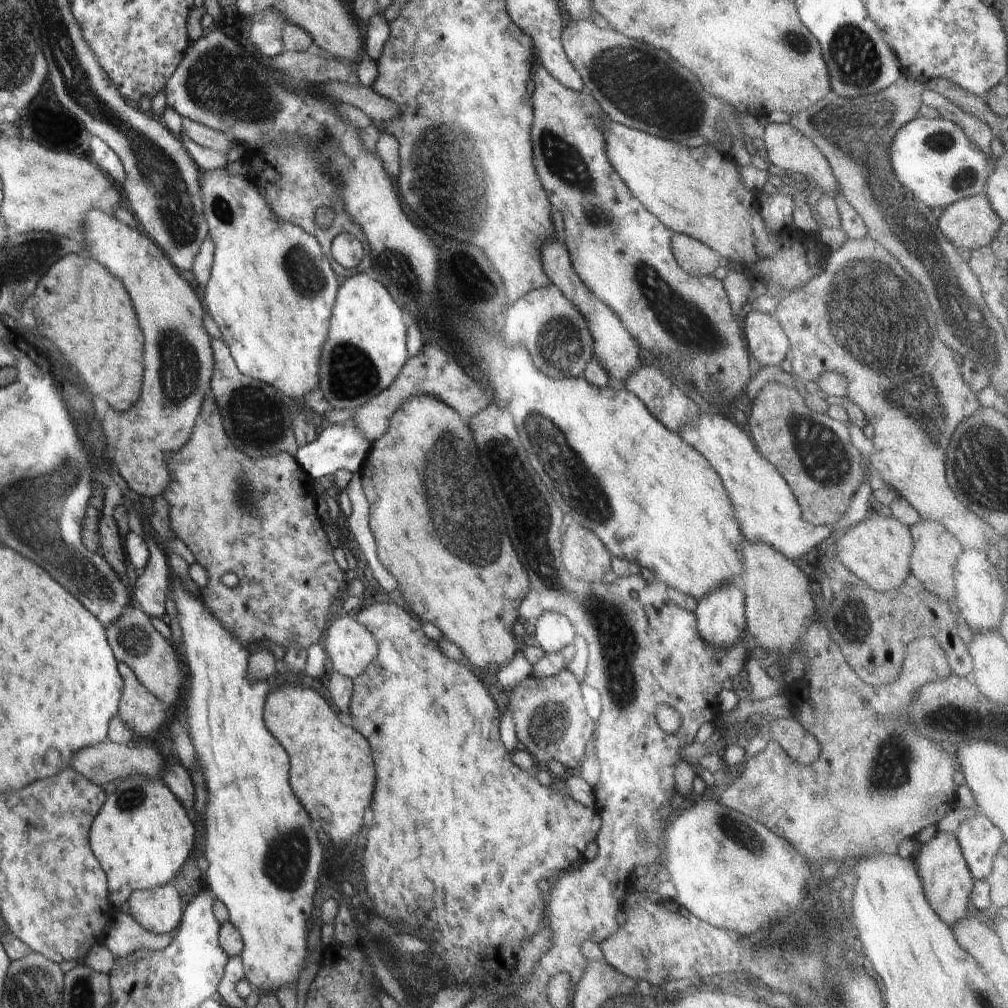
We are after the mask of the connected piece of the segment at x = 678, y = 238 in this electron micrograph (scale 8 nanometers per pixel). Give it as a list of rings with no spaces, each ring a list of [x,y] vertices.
[[[674,233],[670,245],[677,265],[692,276],[714,275],[722,263],[719,257],[706,244],[687,236]]]

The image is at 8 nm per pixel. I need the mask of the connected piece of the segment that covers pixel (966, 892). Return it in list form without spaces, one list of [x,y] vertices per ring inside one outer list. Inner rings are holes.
[[[939,831],[926,844],[921,846],[915,859],[913,859],[918,878],[922,882],[924,896],[934,910],[934,914],[952,928],[958,920],[968,917],[968,905],[970,902],[974,879],[970,874],[966,860],[962,858],[962,850],[958,846],[958,840],[954,834]]]

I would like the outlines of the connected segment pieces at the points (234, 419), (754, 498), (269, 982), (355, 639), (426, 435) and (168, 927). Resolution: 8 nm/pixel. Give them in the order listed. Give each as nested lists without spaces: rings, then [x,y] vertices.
[[[210,338],[210,346],[215,358],[210,394],[217,404],[226,434],[234,448],[249,454],[253,459],[276,456],[278,452],[287,452],[294,457],[299,446],[293,424],[290,424],[292,416],[284,400],[284,394],[264,381],[242,374],[222,339]]]
[[[702,412],[696,422],[690,422],[686,426],[682,426],[678,434],[686,444],[698,450],[698,453],[702,454],[708,460],[710,466],[714,468],[714,472],[720,476],[732,506],[734,506],[734,514],[736,514],[740,532],[742,532],[743,538],[750,540],[750,544],[756,544],[756,542],[762,540],[762,544],[772,546],[774,550],[782,552],[788,560],[794,561],[828,541],[832,532],[835,531],[832,526],[812,526],[802,520],[798,502],[796,502],[786,480],[780,476],[780,472],[766,458],[763,458],[758,453],[749,434],[737,423],[734,424],[728,418],[722,416],[722,414]]]
[[[178,576],[171,577],[170,593],[178,608],[186,644],[186,662],[190,668],[190,692],[186,700],[190,732],[198,760],[202,760],[206,768],[204,776],[210,798],[205,813],[206,846],[202,852],[208,861],[204,882],[210,886],[215,898],[224,904],[229,922],[240,932],[244,944],[240,956],[245,979],[260,992],[275,993],[280,986],[294,984],[304,966],[306,920],[314,906],[314,892],[322,864],[320,844],[310,816],[290,788],[288,754],[264,726],[264,702],[270,694],[270,686],[266,682],[248,682],[246,648],[226,632],[200,597],[184,589]]]
[[[355,614],[336,618],[330,628],[328,628],[328,633],[324,634],[321,644],[329,656],[328,668],[331,671],[338,671],[346,675],[350,680],[362,675],[362,672],[366,670],[366,666],[376,658],[379,652],[376,640],[374,640],[372,634],[358,622]]]
[[[412,396],[392,414],[392,418],[388,422],[388,430],[378,440],[370,444],[370,450],[368,450],[368,455],[366,460],[362,462],[362,466],[364,466],[364,470],[361,467],[357,472],[360,472],[360,476],[362,476],[360,478],[362,489],[370,502],[369,526],[372,535],[376,538],[376,544],[378,544],[378,558],[384,564],[384,568],[398,580],[398,588],[402,590],[408,608],[418,618],[432,622],[446,636],[446,640],[454,642],[462,650],[462,654],[466,656],[466,660],[474,668],[482,668],[486,672],[502,670],[515,658],[518,646],[521,645],[521,641],[513,634],[513,627],[518,622],[518,608],[528,593],[529,582],[528,576],[526,576],[526,572],[524,572],[524,568],[510,544],[506,522],[504,522],[504,516],[500,510],[500,502],[497,502],[494,488],[490,486],[490,480],[484,474],[484,468],[478,460],[469,422],[460,418],[452,406],[442,400],[437,400],[434,396],[416,396],[416,398]]]
[[[173,882],[134,891],[128,902],[130,915],[149,932],[172,934],[180,925],[184,905]]]

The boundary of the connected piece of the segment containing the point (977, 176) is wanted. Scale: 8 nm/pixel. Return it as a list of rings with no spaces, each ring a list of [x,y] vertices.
[[[918,114],[914,120],[905,124],[894,136],[889,148],[889,163],[898,182],[920,203],[940,211],[959,200],[984,193],[991,167],[986,166],[988,155],[981,153],[971,144],[962,128],[950,120],[934,120]]]

